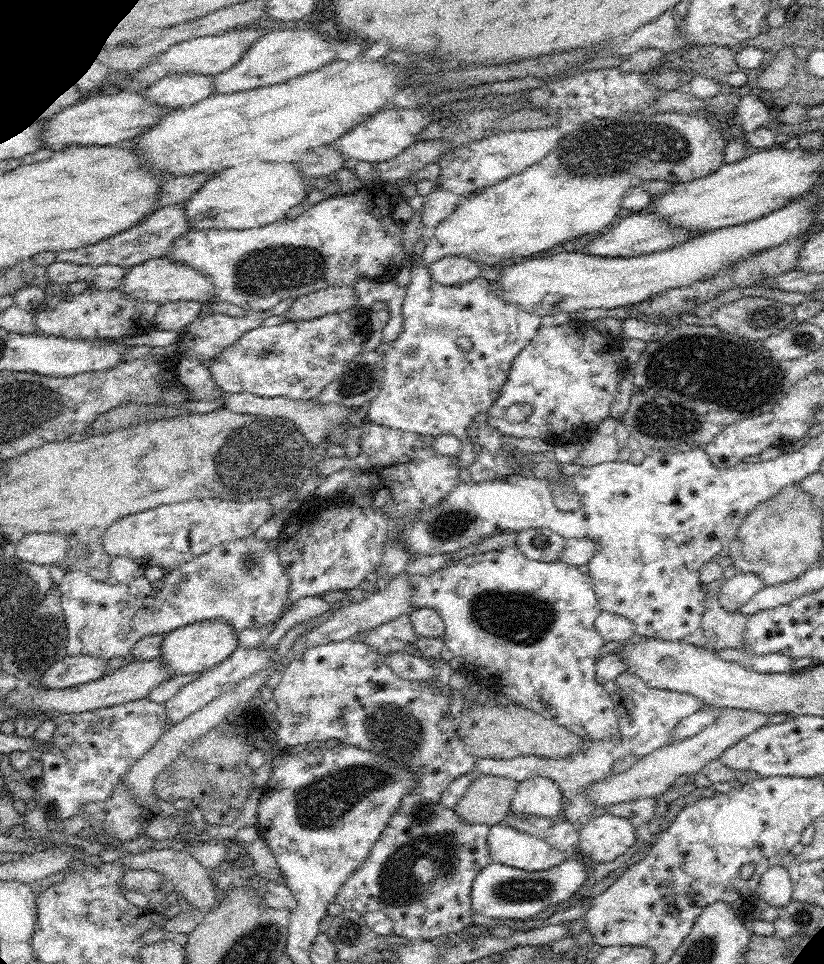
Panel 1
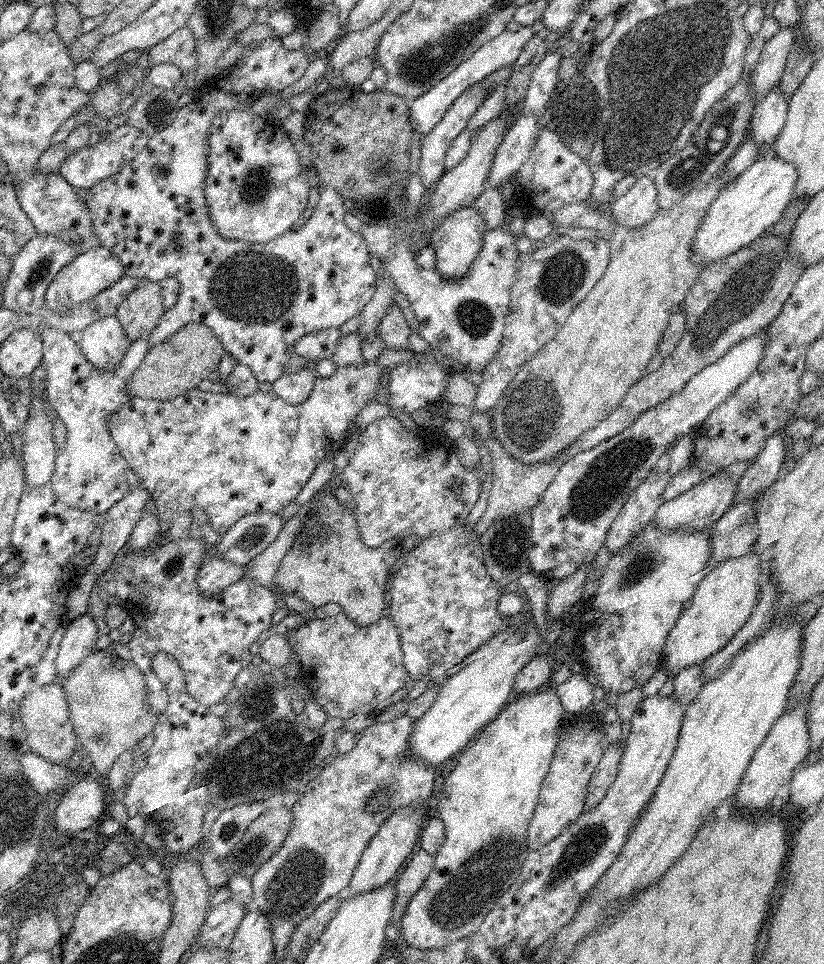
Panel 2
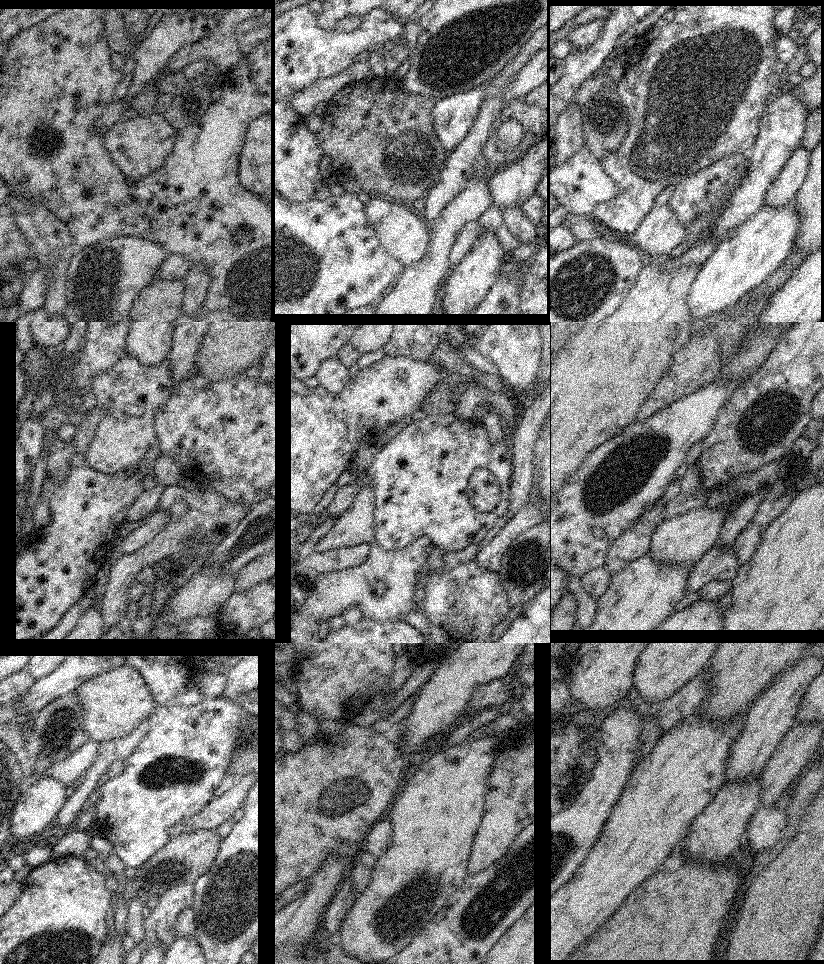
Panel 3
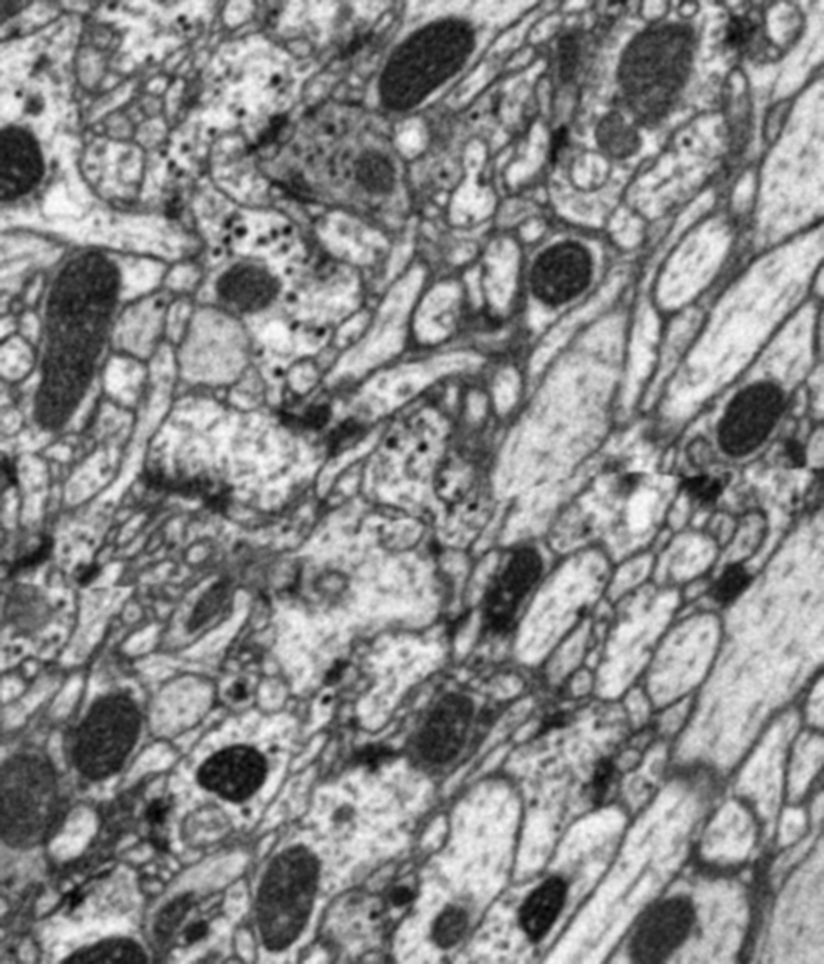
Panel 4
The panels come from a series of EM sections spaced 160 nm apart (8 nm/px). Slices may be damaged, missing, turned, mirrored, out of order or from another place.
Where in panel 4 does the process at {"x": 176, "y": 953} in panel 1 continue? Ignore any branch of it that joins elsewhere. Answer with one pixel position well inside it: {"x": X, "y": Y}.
{"x": 242, "y": 9}

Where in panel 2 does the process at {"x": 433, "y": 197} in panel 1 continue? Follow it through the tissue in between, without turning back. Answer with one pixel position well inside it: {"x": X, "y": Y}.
{"x": 577, "y": 694}

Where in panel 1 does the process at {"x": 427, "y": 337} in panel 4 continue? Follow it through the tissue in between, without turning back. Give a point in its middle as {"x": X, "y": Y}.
{"x": 193, "y": 647}

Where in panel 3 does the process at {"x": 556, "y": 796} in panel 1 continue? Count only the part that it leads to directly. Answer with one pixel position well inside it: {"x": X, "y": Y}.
{"x": 150, "y": 337}

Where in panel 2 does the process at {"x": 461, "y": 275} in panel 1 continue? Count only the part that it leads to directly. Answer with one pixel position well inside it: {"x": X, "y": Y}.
{"x": 538, "y": 674}

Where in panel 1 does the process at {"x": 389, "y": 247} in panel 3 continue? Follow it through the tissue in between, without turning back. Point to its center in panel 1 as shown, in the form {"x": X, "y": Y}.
{"x": 243, "y": 583}

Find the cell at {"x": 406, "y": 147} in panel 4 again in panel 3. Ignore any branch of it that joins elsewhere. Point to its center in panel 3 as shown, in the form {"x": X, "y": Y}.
{"x": 453, "y": 118}

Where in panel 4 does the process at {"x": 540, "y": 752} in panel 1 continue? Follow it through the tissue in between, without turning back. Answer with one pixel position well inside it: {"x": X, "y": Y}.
{"x": 216, "y": 351}

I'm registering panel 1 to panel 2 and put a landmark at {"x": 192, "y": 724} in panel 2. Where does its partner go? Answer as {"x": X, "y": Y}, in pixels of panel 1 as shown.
{"x": 725, "y": 441}

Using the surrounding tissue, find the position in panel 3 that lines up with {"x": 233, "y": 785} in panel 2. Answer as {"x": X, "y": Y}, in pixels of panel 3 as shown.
{"x": 185, "y": 790}

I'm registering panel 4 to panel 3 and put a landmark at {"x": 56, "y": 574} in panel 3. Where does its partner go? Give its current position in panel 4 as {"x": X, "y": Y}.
{"x": 58, "y": 601}

